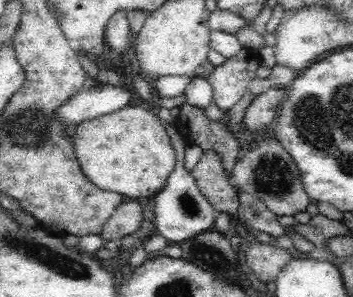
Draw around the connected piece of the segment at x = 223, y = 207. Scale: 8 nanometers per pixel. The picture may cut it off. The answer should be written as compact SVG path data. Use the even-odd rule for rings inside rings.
M206 151L191 171L195 184L202 196L214 208L214 215L225 213L229 217L236 215L238 196L230 186L229 176L224 173L222 161L215 151Z

